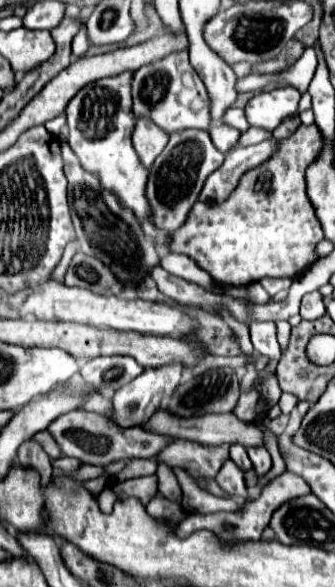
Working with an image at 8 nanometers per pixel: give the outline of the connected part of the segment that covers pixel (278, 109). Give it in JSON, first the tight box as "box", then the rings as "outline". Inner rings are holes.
{"box":[247,88,301,130],"outline":[[[277,88],[271,92],[261,92],[247,102],[247,120],[251,126],[275,130],[285,118],[297,112],[299,98],[301,94],[295,88]]]}

